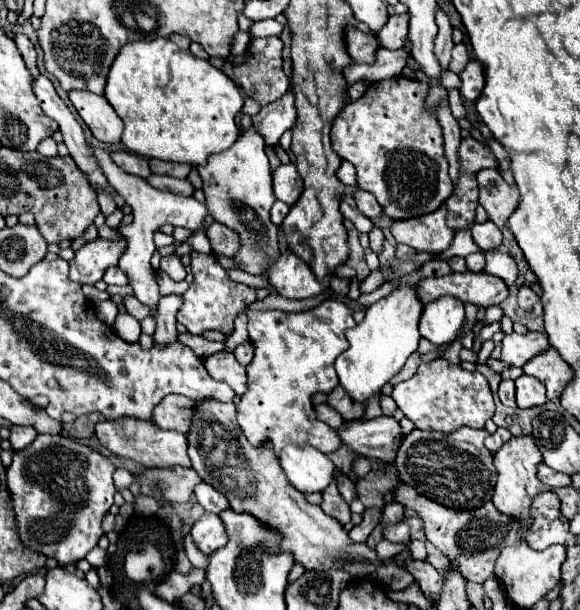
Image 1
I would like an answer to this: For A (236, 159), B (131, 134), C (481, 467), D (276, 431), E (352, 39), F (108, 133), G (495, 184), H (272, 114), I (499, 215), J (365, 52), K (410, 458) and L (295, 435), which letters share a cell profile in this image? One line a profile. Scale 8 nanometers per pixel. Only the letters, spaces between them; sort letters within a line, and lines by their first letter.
A
B
C K
D L
E J
F
G I
H

